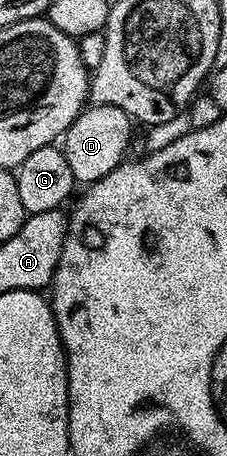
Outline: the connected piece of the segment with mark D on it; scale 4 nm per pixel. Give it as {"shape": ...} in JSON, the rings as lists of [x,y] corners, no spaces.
{"shape":[[[114,105],[85,106],[80,116],[68,126],[62,136],[62,150],[70,173],[74,173],[77,184],[96,183],[120,163],[125,162],[128,142],[132,139],[134,121],[122,109]]]}

